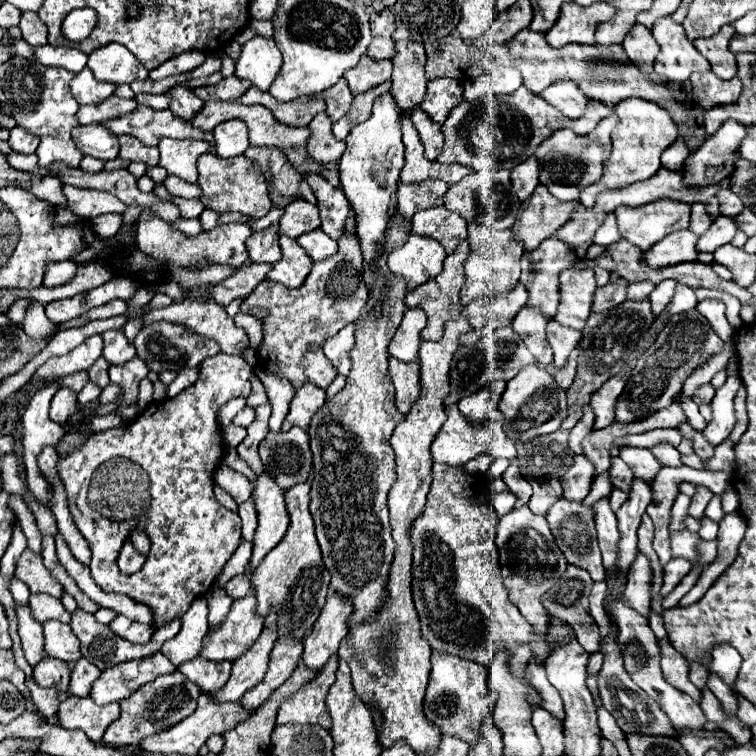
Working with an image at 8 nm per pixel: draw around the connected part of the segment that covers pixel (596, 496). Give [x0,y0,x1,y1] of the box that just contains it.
[582,472,612,504]

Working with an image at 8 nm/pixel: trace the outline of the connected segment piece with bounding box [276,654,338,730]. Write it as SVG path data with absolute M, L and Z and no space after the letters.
M334 654L328 664L316 674L314 680L304 684L298 692L294 692L288 700L280 704L278 724L296 722L296 724L320 724L330 730L332 720L325 705L328 688L334 684L334 674L338 670L338 656Z

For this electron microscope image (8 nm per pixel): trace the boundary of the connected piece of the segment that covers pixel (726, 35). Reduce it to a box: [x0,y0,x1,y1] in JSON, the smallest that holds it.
[694,26,738,80]

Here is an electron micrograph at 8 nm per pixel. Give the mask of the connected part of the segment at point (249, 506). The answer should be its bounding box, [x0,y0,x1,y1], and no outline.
[238,492,258,540]

